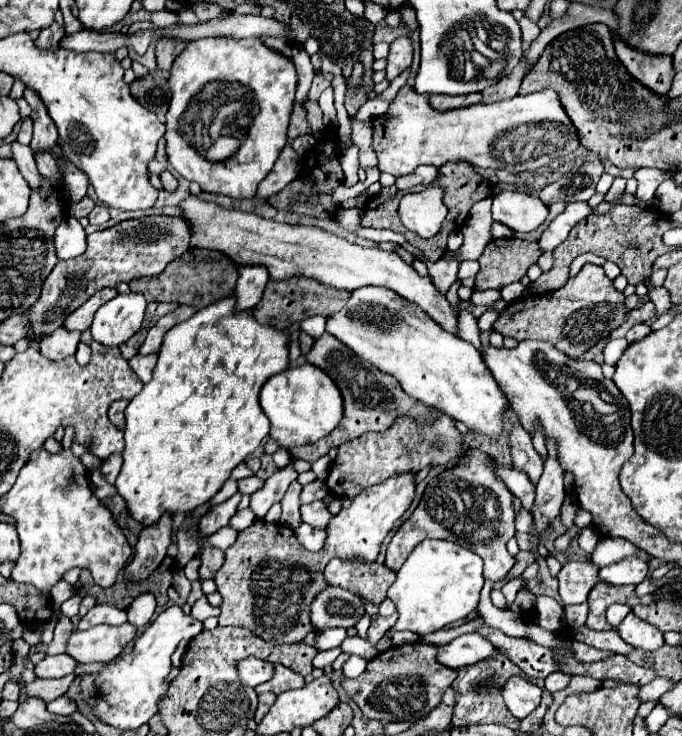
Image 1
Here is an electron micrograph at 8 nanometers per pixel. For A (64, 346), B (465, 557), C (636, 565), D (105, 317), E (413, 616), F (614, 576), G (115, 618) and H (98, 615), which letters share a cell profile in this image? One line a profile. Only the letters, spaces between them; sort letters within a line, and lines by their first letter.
A
B E
C F
D
G H

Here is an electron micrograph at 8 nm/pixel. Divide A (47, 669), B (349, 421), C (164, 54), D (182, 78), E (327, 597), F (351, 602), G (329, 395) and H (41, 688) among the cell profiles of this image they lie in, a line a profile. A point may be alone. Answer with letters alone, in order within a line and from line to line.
A
B
C
D
E F
G
H

